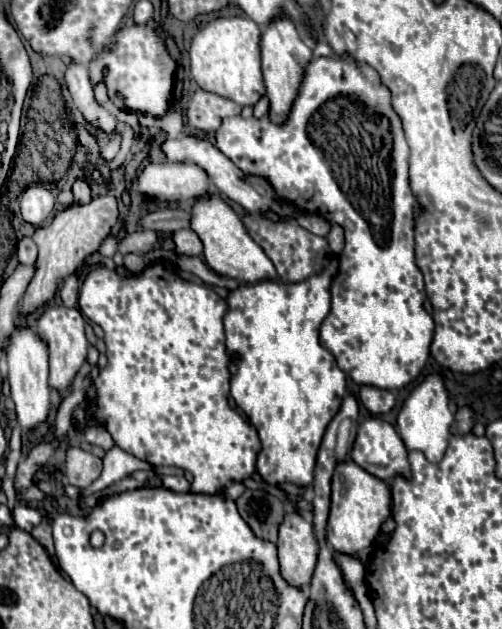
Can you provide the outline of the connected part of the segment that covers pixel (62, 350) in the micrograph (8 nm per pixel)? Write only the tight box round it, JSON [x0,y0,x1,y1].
[37,306,89,392]

